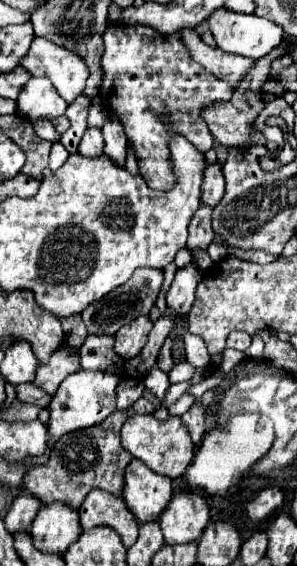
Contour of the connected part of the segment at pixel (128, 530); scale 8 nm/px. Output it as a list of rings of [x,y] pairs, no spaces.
[[[91,490],[87,494],[85,502],[79,508],[79,522],[83,532],[97,526],[113,528],[127,548],[135,544],[139,534],[139,524],[127,510],[123,498],[113,496],[105,490]]]

